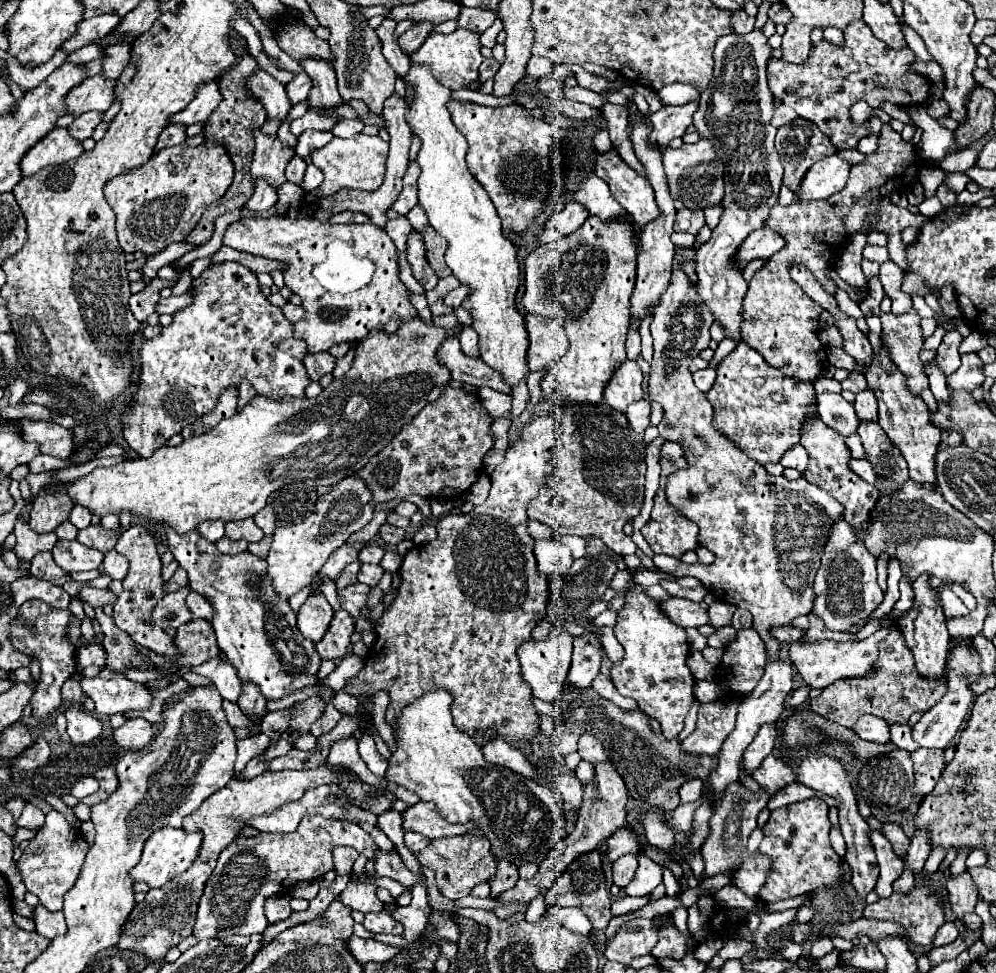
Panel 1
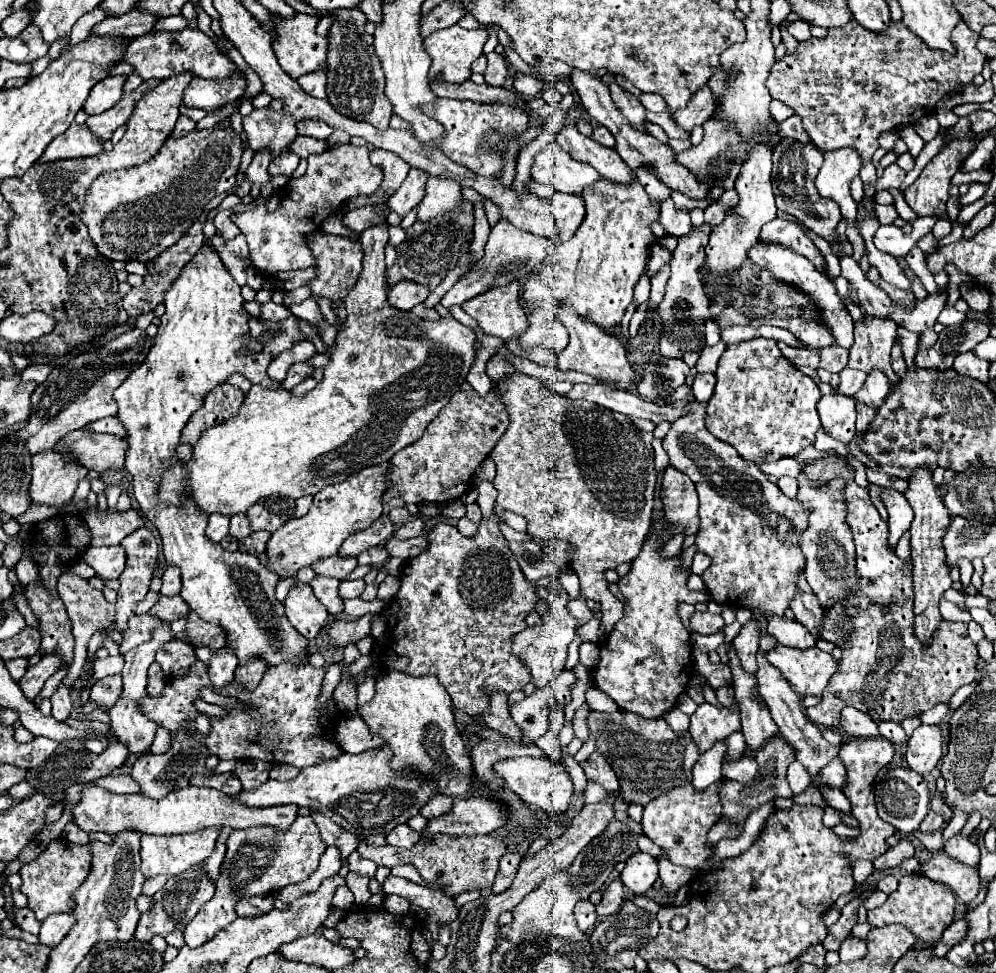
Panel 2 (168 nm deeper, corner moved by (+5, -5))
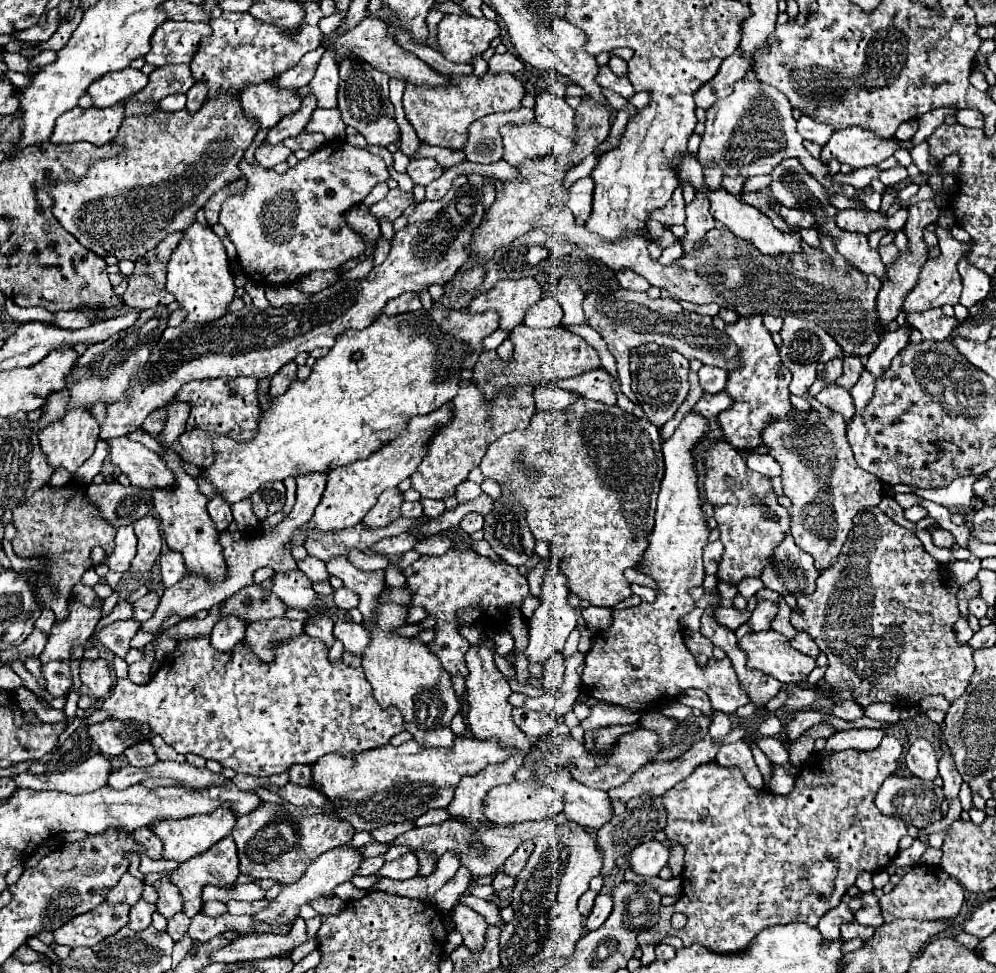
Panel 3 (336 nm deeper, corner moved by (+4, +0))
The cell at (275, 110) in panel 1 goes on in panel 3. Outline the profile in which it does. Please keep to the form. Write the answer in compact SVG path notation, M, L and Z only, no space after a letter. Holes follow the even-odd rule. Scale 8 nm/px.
M166 20L152 36L152 50L146 54L146 62L154 66L188 64L202 36L210 36L210 32L208 22Z

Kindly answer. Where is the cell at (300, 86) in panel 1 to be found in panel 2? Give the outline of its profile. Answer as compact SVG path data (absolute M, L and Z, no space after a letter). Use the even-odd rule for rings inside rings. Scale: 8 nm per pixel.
M323 69L323 73L311 73L311 75L299 77L297 81L299 81L299 85L301 85L301 89L305 93L315 95L319 99L325 99L325 85L327 85L327 81L325 81L325 69Z

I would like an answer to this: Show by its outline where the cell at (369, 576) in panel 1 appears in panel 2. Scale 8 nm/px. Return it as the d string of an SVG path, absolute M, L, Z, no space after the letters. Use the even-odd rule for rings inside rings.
M355 579L355 581L341 581L339 585L339 595L343 599L351 599L351 597L359 597L365 589L365 581L363 579Z

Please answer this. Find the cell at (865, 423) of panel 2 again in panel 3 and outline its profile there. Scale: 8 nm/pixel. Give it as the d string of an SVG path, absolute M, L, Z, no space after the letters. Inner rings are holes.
M864 368L860 380L850 390L852 400L854 400L854 406L856 406L856 412L862 412L862 408L866 408L866 404L870 402L872 390L874 390L874 376Z

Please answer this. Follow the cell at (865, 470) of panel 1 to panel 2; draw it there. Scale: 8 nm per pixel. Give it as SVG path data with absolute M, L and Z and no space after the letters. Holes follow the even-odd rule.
M881 487L879 493L887 513L889 513L889 549L895 549L897 541L901 539L901 535L905 531L909 531L911 521L913 521L913 509L907 503L907 499L903 497L903 493L899 493L897 489L889 489L889 487Z

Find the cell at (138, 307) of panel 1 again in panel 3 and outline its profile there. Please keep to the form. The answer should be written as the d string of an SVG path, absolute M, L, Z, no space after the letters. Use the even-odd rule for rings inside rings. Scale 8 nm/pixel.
M174 232L170 236L166 236L166 240L162 240L162 244L158 244L158 248L152 248L150 252L146 252L142 258L138 258L134 264L134 272L128 276L128 288L124 292L124 304L134 308L134 310L146 310L146 308L156 308L160 304L172 304L174 296L166 290L166 264L170 260L170 254L174 252L174 248L178 246L182 238L182 232Z

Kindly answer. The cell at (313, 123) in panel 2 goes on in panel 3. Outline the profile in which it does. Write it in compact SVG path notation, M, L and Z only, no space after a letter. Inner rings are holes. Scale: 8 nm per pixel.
M316 108L314 116L310 118L310 122L306 126L306 132L320 132L328 140L344 140L346 138L344 128L346 128L346 124L342 122L338 108L330 108L330 110Z

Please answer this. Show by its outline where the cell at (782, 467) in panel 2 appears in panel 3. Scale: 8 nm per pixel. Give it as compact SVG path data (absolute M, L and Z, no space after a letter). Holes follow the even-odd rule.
M748 454L748 456L746 456L746 466L748 466L750 470L760 472L762 476L768 476L768 478L780 476L778 462L776 462L772 456L768 456L768 454Z

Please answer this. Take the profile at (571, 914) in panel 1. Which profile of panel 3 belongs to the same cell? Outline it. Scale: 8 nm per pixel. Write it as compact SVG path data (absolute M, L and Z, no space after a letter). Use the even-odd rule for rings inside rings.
M594 890L584 892L584 896L580 898L580 902L578 902L578 910L580 910L580 914L582 914L584 918L590 914L590 910L592 910L592 906L594 906L594 898L596 898L596 892L594 892Z

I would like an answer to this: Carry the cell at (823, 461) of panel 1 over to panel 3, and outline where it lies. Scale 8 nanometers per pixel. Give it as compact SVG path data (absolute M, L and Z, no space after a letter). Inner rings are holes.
M864 508L854 518L852 532L846 538L846 544L842 546L842 552L840 552L838 560L826 572L820 574L818 588L814 590L814 594L798 598L798 604L792 610L790 622L796 630L806 632L818 644L818 648L828 656L828 670L826 670L824 678L826 678L828 684L832 684L832 692L854 690L856 692L856 702L862 704L862 706L868 706L872 702L888 702L888 704L894 704L900 710L916 706L922 698L926 698L930 694L940 694L948 702L954 702L956 698L960 698L964 694L964 690L966 690L966 686L968 686L968 682L974 674L974 662L972 662L972 648L968 644L958 644L956 634L954 634L954 624L960 618L960 612L958 612L956 594L948 592L948 580L946 578L948 578L948 570L924 550L924 546L916 538L916 534L912 534L910 530L892 522L880 508Z

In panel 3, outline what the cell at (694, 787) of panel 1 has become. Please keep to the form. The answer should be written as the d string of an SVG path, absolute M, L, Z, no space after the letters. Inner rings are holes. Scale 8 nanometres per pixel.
M714 712L714 720L710 724L710 736L714 740L722 740L724 734L728 734L732 730L732 722L730 716L724 712Z

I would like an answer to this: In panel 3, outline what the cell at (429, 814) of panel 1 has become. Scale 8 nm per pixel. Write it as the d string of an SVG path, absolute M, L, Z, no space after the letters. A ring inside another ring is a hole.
M534 780L496 786L488 792L486 804L484 804L484 814L492 824L514 824L514 822L522 822L522 820L542 820L548 816L556 816L562 810L564 810L562 792L558 792L556 788L550 788L550 786L540 786Z

